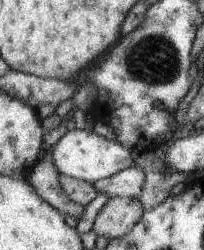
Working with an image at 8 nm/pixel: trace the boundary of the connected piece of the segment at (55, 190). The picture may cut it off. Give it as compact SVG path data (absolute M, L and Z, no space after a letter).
M45 147L40 158L34 164L27 176L27 181L32 184L36 194L46 200L53 208L56 208L63 217L71 216L78 220L80 214L84 212L84 206L67 199L67 195L61 190L58 184L58 172L52 164L50 147Z

